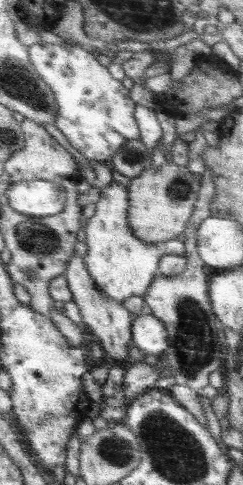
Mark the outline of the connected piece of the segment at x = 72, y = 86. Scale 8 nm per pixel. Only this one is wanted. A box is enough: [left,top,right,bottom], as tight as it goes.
[27,42,140,163]

